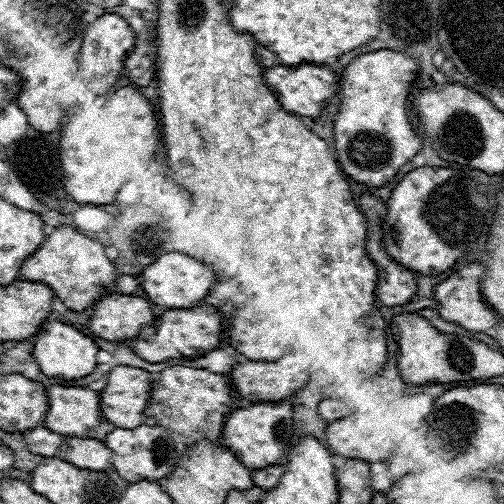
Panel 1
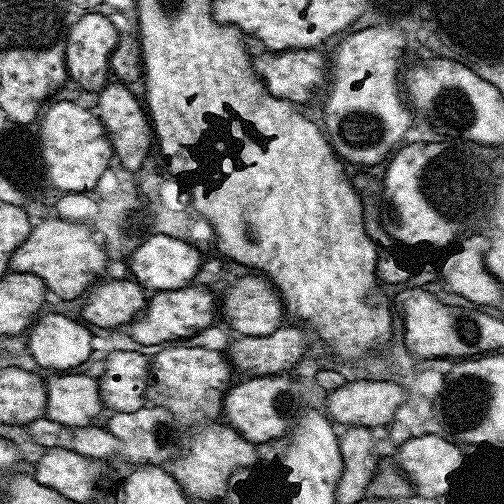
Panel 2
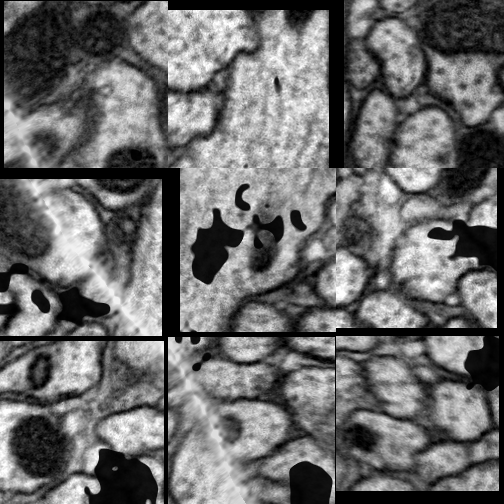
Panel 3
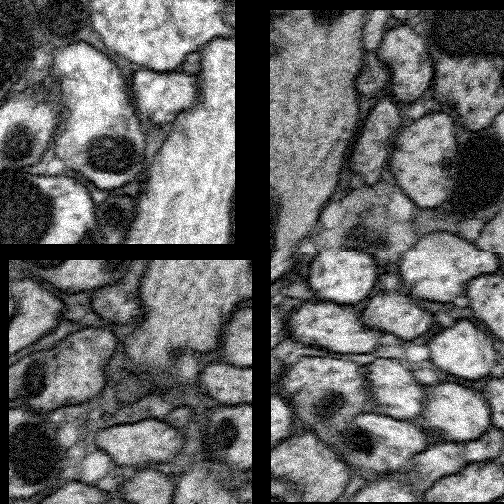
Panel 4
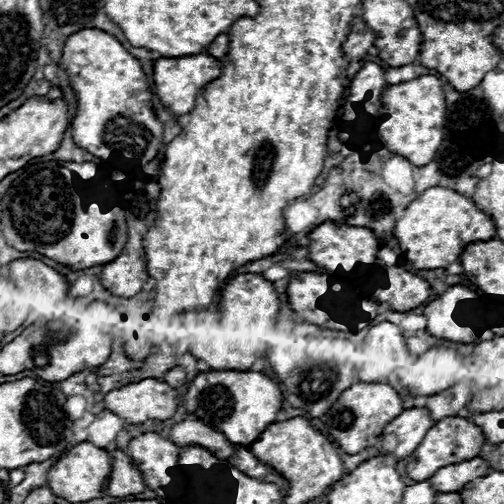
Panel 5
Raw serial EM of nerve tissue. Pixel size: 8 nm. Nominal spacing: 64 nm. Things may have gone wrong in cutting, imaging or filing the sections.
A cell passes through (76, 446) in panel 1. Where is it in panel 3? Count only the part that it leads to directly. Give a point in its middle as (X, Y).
(448, 459)

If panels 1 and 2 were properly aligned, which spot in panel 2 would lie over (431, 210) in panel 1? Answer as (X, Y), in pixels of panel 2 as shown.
(426, 185)

